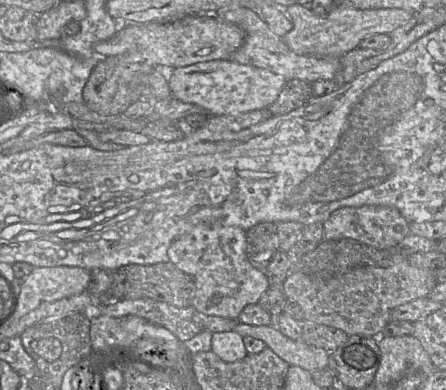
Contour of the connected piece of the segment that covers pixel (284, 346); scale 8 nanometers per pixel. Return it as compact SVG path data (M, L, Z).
M238 322L233 330L242 337L251 336L263 341L290 366L299 366L312 373L329 365L329 352L308 345L303 340L292 340L284 336L275 324L252 326Z

